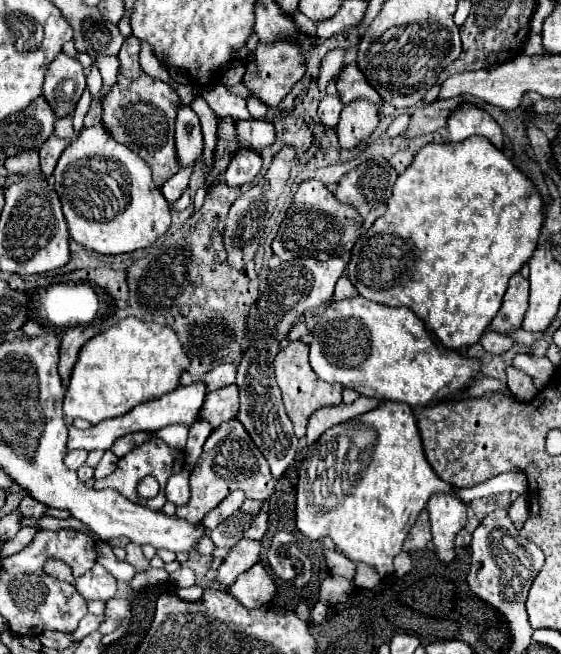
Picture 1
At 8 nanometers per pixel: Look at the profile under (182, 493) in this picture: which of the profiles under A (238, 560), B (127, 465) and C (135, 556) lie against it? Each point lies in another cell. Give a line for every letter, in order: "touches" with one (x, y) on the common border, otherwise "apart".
A: apart
B: touches (168, 479)
C: apart

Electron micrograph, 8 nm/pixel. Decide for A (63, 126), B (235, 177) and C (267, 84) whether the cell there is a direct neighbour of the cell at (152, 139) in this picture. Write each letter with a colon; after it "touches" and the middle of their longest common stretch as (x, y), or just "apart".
A: apart
B: apart
C: apart

